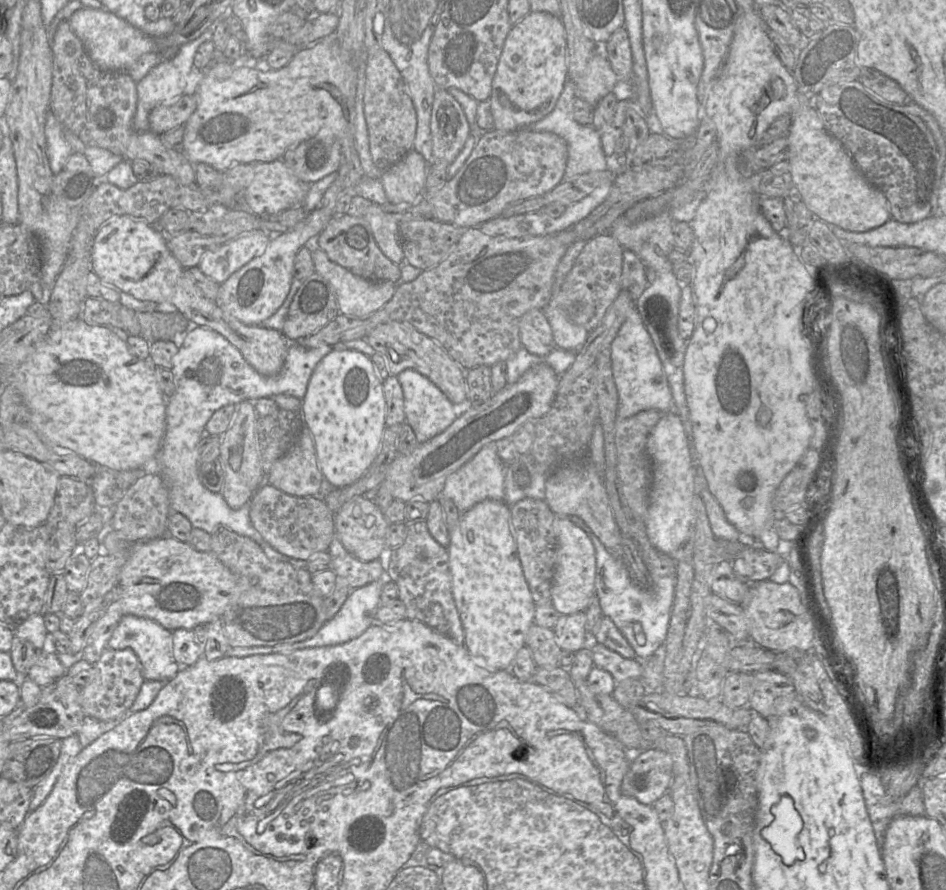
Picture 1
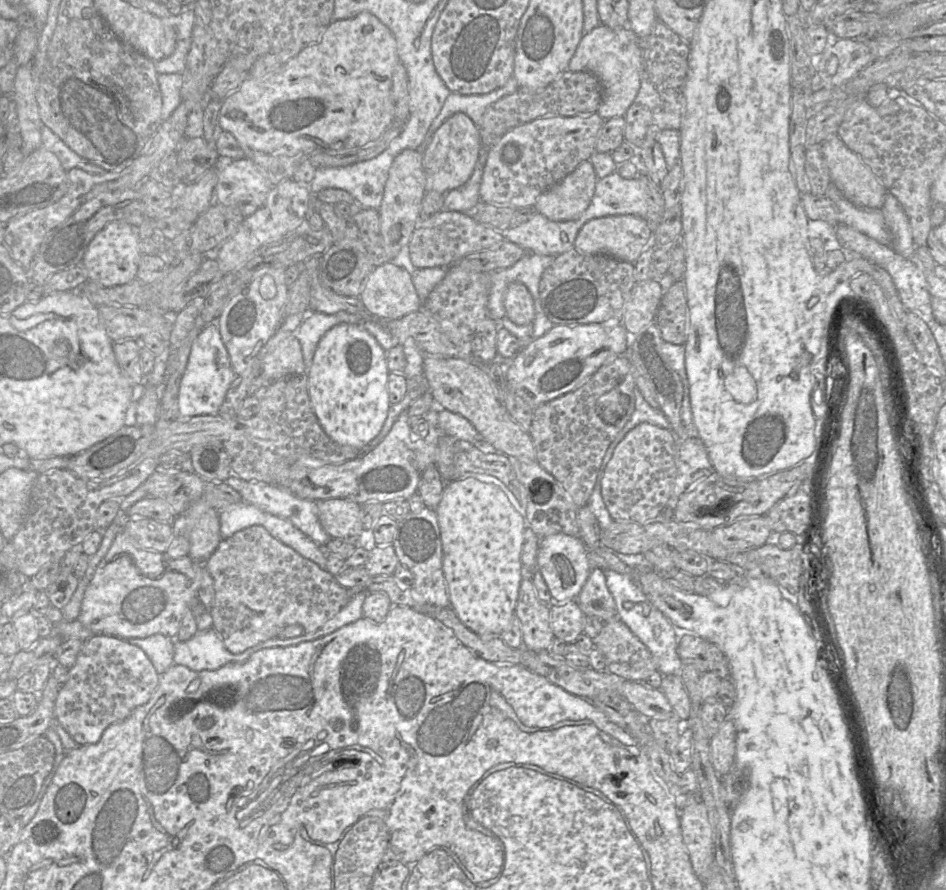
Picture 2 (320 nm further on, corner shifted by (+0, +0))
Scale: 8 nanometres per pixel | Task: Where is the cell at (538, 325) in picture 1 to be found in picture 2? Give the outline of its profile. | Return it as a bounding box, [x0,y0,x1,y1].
[504,282,535,325]

